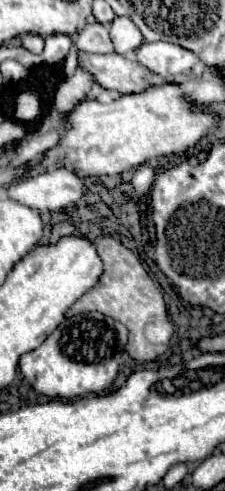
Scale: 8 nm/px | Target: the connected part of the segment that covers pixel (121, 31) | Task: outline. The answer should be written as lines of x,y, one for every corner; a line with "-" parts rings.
116,16
112,22
110,22
110,40
114,44
114,50
118,54
130,54
134,52
140,44
142,44
142,36
140,36
140,30
136,28
136,24
132,24
130,18
126,16

